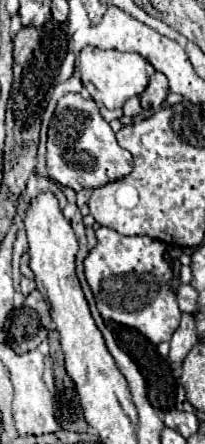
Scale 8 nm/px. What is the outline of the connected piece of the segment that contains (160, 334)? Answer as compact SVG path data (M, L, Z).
M111 228L97 230L97 246L85 258L85 278L93 290L99 314L123 326L135 326L151 342L169 342L179 326L181 310L171 290L171 266L163 258L165 246L149 236L121 236Z

